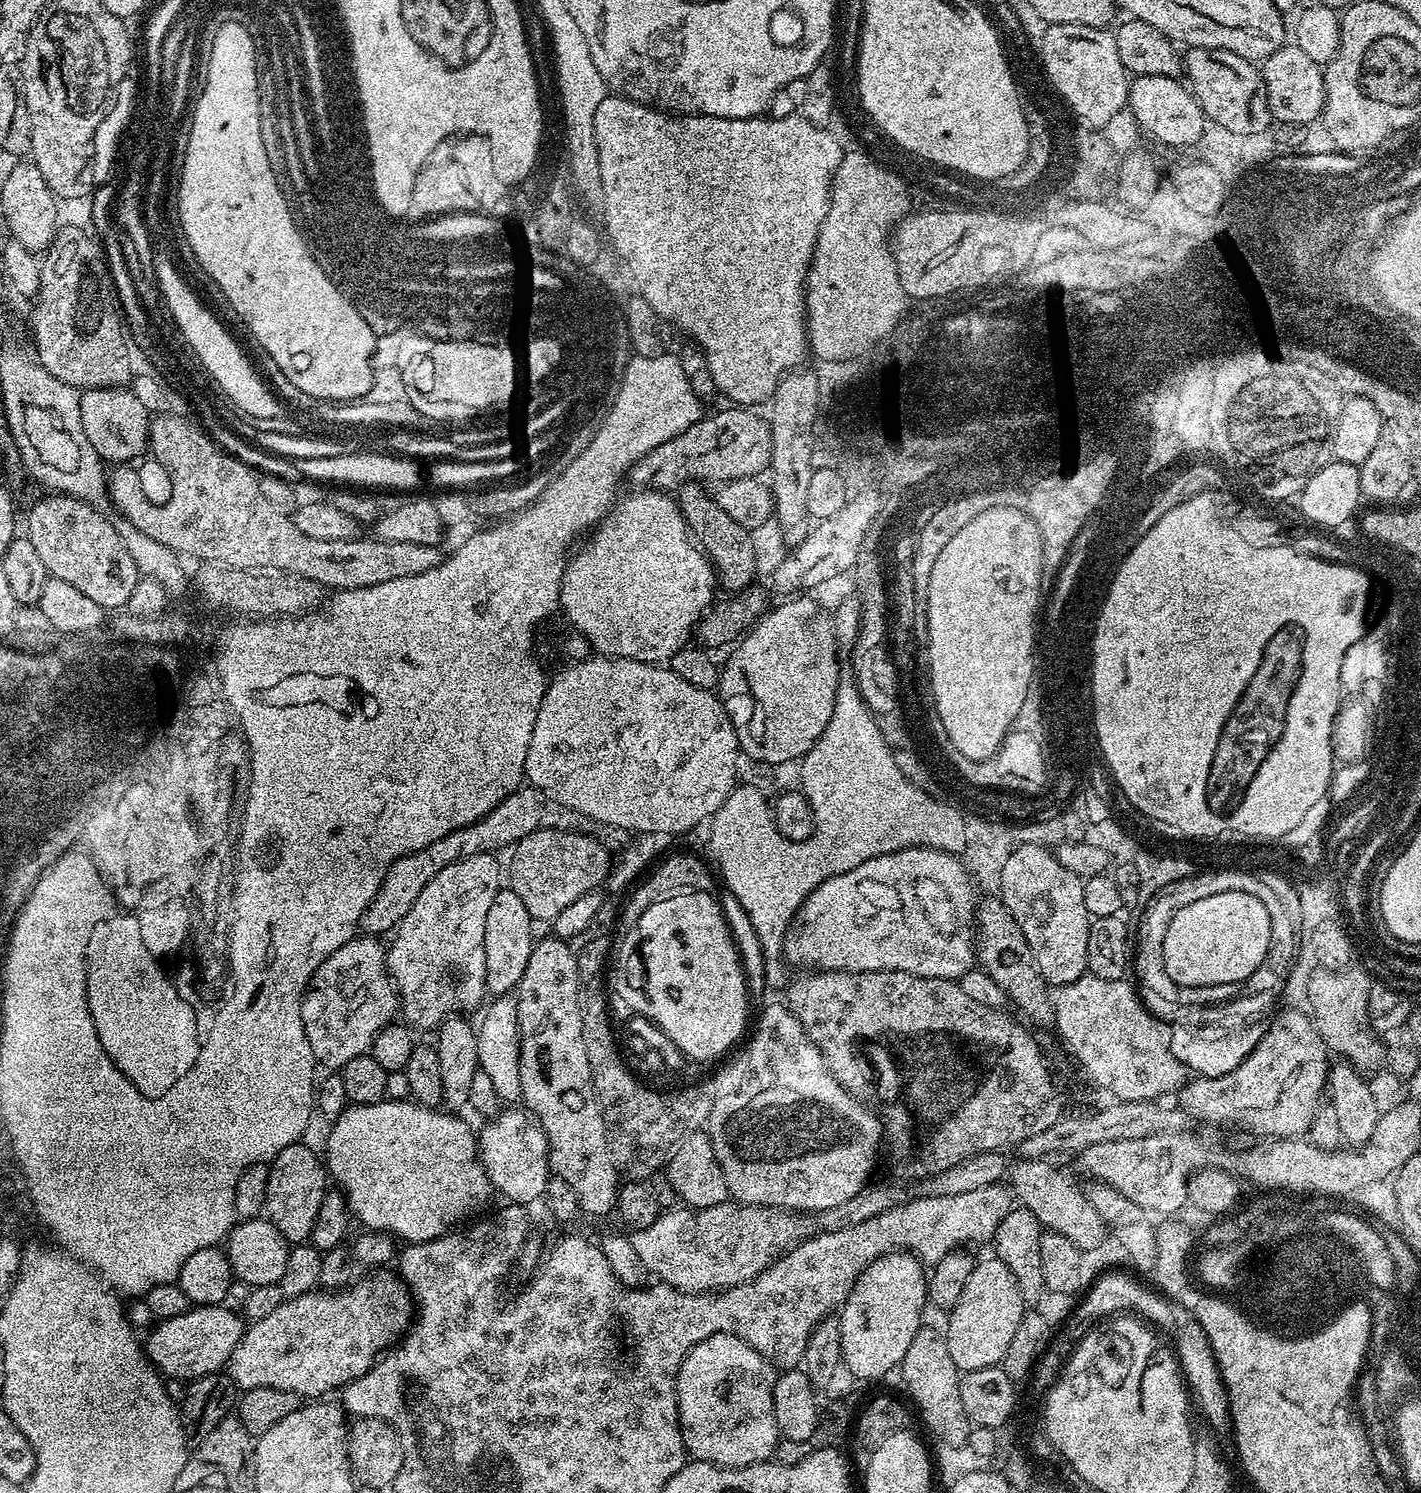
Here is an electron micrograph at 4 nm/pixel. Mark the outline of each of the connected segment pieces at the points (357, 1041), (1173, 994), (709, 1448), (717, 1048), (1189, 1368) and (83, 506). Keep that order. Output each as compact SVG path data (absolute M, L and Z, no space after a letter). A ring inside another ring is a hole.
M357 935L348 940L334 954L330 954L314 970L308 988L302 998L302 1026L306 1026L306 1039L314 1054L317 1065L324 1070L341 1070L352 1058L367 1053L372 1047L378 1030L397 1019L400 998L396 995L396 986L388 975L388 962L385 945L375 936Z
M1203 869L1191 876L1181 875L1174 882L1162 886L1156 894L1145 901L1143 910L1139 913L1140 920L1138 928L1134 930L1134 953L1132 959L1132 974L1136 976L1136 989L1144 1006L1151 1013L1160 1019L1167 1019L1175 1007L1180 1007L1184 1002L1214 1002L1220 998L1226 998L1227 992L1234 992L1234 986L1196 986L1195 990L1183 990L1181 986L1174 984L1174 980L1166 970L1165 962L1165 940L1166 932L1170 928L1175 915L1190 906L1190 902L1198 902L1199 899L1210 898L1211 884L1200 882L1202 878L1208 878L1211 869ZM1176 886L1176 890L1174 890Z
M714 1334L696 1343L679 1368L676 1397L679 1406L680 1429L689 1457L716 1464L721 1468L745 1468L773 1459L776 1444L782 1439L774 1418L774 1386L777 1369L754 1346L742 1342L734 1334Z
M691 892L690 894L678 894L674 898L666 898L662 902L654 902L642 918L638 918L630 931L623 933L624 941L620 944L620 953L615 953L616 969L611 969L610 984L616 987L616 992L621 1001L628 1004L633 1013L646 1017L652 1021L669 1036L670 1042L677 1047L680 1054L688 1055L692 1060L716 1060L723 1052L728 1052L736 1044L736 1039L740 1035L745 1035L744 1027L748 1024L748 988L744 985L744 968L740 965L740 956L736 953L736 940L732 937L732 932L728 929L728 920L724 917L724 912L720 909L720 904L715 900L712 892Z
M1108 1272L1093 1282L1092 1289L1090 1289L1090 1284L1087 1291L1083 1293L1084 1301L1071 1309L1070 1314L1076 1320L1073 1320L1071 1316L1067 1317L1067 1321L1072 1323L1072 1328L1068 1328L1068 1332L1072 1332L1072 1336L1079 1336L1083 1340L1086 1333L1097 1324L1117 1314L1131 1314L1147 1322L1153 1329L1159 1330L1174 1345L1176 1358L1180 1362L1180 1371L1184 1374L1191 1395L1195 1399L1196 1396L1200 1399L1200 1408L1204 1411L1201 1412L1203 1419L1208 1420L1216 1432L1223 1455L1228 1458L1235 1457L1236 1441L1232 1435L1232 1412L1228 1408L1228 1392L1224 1388L1224 1380L1220 1376L1218 1362L1214 1358L1210 1338L1206 1338L1206 1330L1198 1326L1194 1314L1187 1312L1182 1305L1174 1303L1155 1287L1147 1288L1139 1275L1128 1272Z
M44 494L28 512L26 537L34 544L49 577L61 579L86 594L105 610L120 610L130 602L138 581L130 550L118 538L112 520L84 500L63 494Z

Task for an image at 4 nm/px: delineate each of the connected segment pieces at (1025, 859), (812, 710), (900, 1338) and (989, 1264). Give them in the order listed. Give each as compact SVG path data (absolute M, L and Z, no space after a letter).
M1040 843L1017 844L1002 868L998 887L1000 887L999 899L1003 900L1010 914L1014 914L1018 926L1022 926L1022 934L1026 934L1026 942L1034 954L1034 962L1048 985L1069 984L1089 971L1087 942L1090 917L1086 910L1086 902L1082 902L1084 880L1070 874L1070 870L1066 870L1066 866L1058 862L1056 853L1051 847Z
M800 594L785 599L785 604L769 607L756 621L753 628L744 633L742 639L731 649L728 661L723 661L720 670L718 695L726 714L736 731L736 740L741 753L749 761L788 764L799 756L808 756L818 742L826 722L834 714L836 691L842 679L840 660L836 657L838 628L832 620L811 600L811 595Z
M893 1250L885 1256L879 1256L854 1282L850 1294L844 1299L839 1309L838 1317L841 1328L841 1348L843 1367L848 1368L849 1374L857 1381L880 1380L887 1372L895 1373L900 1367L902 1358L906 1358L906 1350L914 1334L922 1326L924 1310L928 1304L928 1276L926 1268L911 1252Z
M995 1258L977 1259L970 1270L966 1290L962 1290L962 1298L958 1298L948 1313L947 1325L943 1329L954 1366L961 1373L997 1367L1010 1347L1025 1311L1026 1305L1018 1290L1018 1282L1014 1282L1014 1274L1010 1274L1006 1262Z

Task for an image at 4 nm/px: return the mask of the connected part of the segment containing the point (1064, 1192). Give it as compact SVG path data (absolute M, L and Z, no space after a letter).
M1017 1159L1015 1163L1010 1168L1010 1188L1015 1199L1026 1210L1030 1210L1030 1214L1034 1214L1034 1218L1038 1218L1038 1222L1047 1231L1070 1238L1070 1242L1074 1242L1081 1253L1089 1254L1088 1252L1094 1251L1103 1242L1104 1236L1106 1238L1106 1227L1088 1200L1087 1191L1074 1184L1062 1169L1048 1164L1052 1162L1047 1159Z

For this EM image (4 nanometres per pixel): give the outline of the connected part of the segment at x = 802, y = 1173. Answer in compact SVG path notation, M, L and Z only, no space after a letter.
M768 1004L760 1021L756 1024L756 1033L747 1037L748 1045L745 1046L740 1060L732 1063L724 1070L726 1080L724 1087L724 1161L722 1174L726 1178L729 1197L738 1204L764 1205L781 1209L789 1209L794 1213L816 1213L839 1206L858 1194L860 1188L873 1179L872 1171L876 1168L876 1155L880 1152L880 1136L882 1140L882 1120L877 1117L864 1104L859 1104L857 1097L844 1087L833 1073L829 1072L828 1065L824 1063L824 1056L809 1040L804 1027L798 1022L792 1009L780 1004Z

